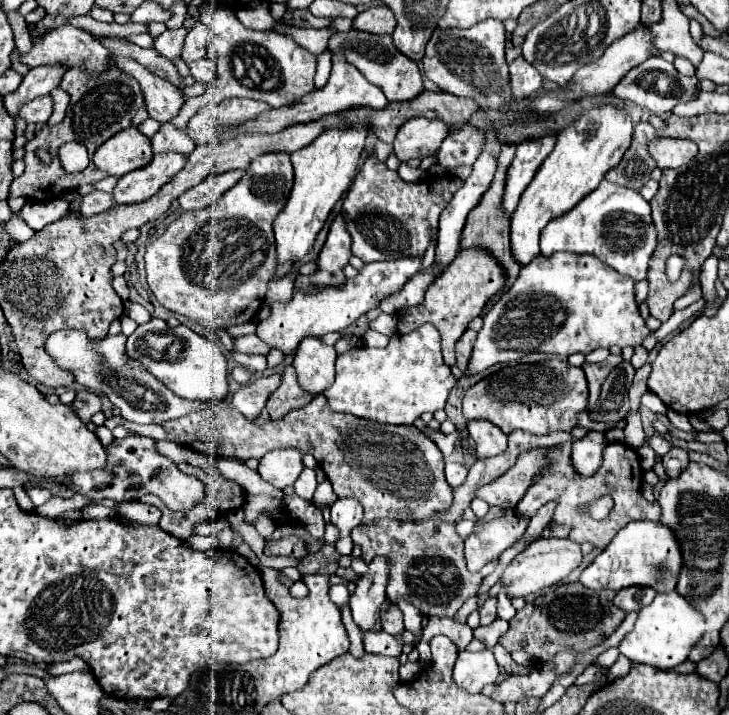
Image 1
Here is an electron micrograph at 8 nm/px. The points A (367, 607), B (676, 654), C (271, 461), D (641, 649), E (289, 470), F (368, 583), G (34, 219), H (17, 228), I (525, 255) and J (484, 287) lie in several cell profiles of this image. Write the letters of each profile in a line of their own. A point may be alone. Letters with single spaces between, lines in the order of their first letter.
A F
B D
C E
G
H
I
J

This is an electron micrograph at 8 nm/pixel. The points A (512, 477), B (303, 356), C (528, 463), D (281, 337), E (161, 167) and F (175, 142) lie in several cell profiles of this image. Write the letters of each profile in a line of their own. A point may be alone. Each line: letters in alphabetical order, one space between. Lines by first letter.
A C
B
D
E
F

